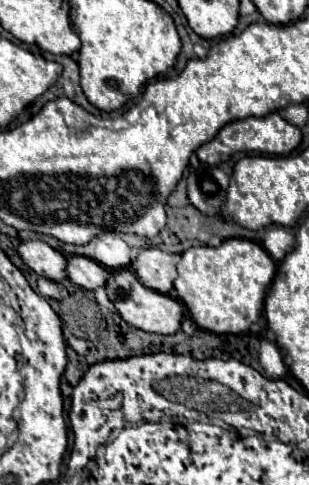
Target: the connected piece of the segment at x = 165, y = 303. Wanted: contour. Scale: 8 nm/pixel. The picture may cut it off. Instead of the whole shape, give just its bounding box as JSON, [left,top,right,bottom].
[106,270,182,334]

